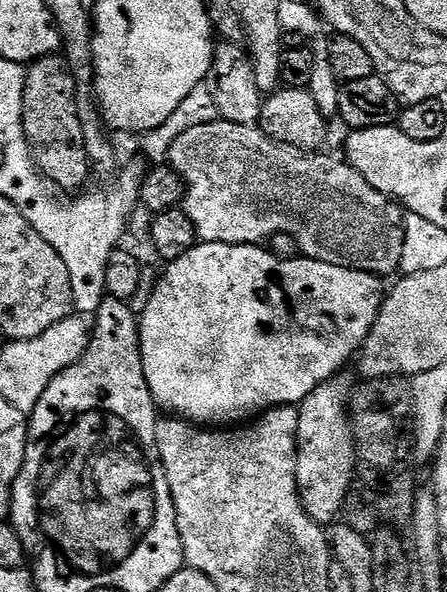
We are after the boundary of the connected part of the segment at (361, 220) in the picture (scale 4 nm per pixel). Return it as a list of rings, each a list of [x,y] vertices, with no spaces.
[[[218,120],[199,124],[195,128],[187,128],[187,132],[183,132],[183,136],[179,136],[179,140],[175,140],[169,145],[167,162],[178,174],[184,177],[187,183],[183,209],[185,215],[196,224],[197,237],[201,242],[226,242],[232,246],[251,246],[264,243],[277,234],[289,234],[298,241],[299,251],[306,258],[314,258],[320,262],[335,264],[352,270],[365,270],[368,274],[378,276],[386,276],[385,274],[393,272],[395,274],[400,269],[402,262],[404,225],[393,216],[392,201],[371,186],[354,166],[349,165],[348,161],[338,158],[329,152],[303,152],[299,148],[289,146],[286,142],[275,140],[256,125],[244,126],[243,124]]]

